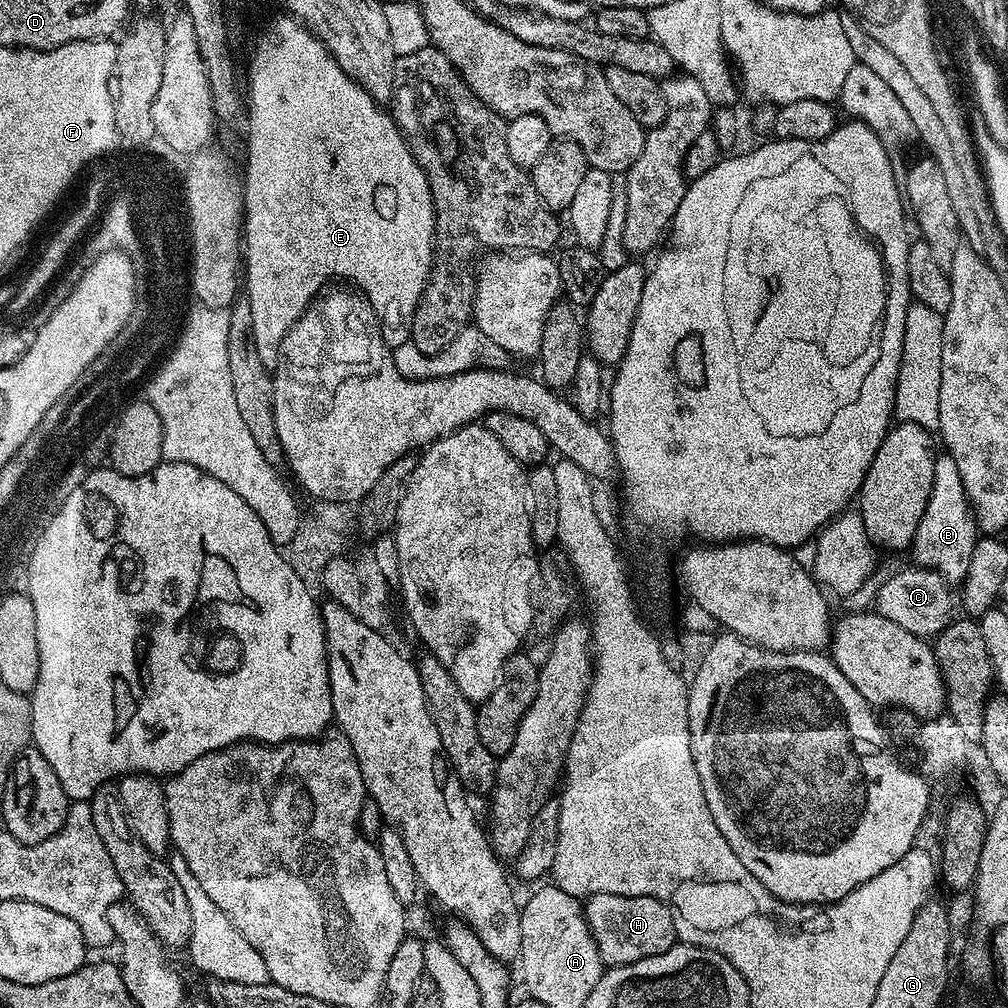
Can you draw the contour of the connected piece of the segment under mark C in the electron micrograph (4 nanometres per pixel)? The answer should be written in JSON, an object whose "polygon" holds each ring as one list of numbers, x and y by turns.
{"polygon":[[911,567,894,573,888,581,885,579,881,583,876,591,875,611,879,612,882,618,890,618,890,622,902,626,902,630,910,630,910,634,935,638,943,628,952,623,952,611,958,608,957,597,956,600,952,597,953,585,931,568]]}

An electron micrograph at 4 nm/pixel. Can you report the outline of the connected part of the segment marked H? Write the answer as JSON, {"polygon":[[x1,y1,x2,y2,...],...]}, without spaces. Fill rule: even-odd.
{"polygon":[[594,894,583,901,584,917,605,965,633,964,670,950,678,942,673,909,658,898]]}

